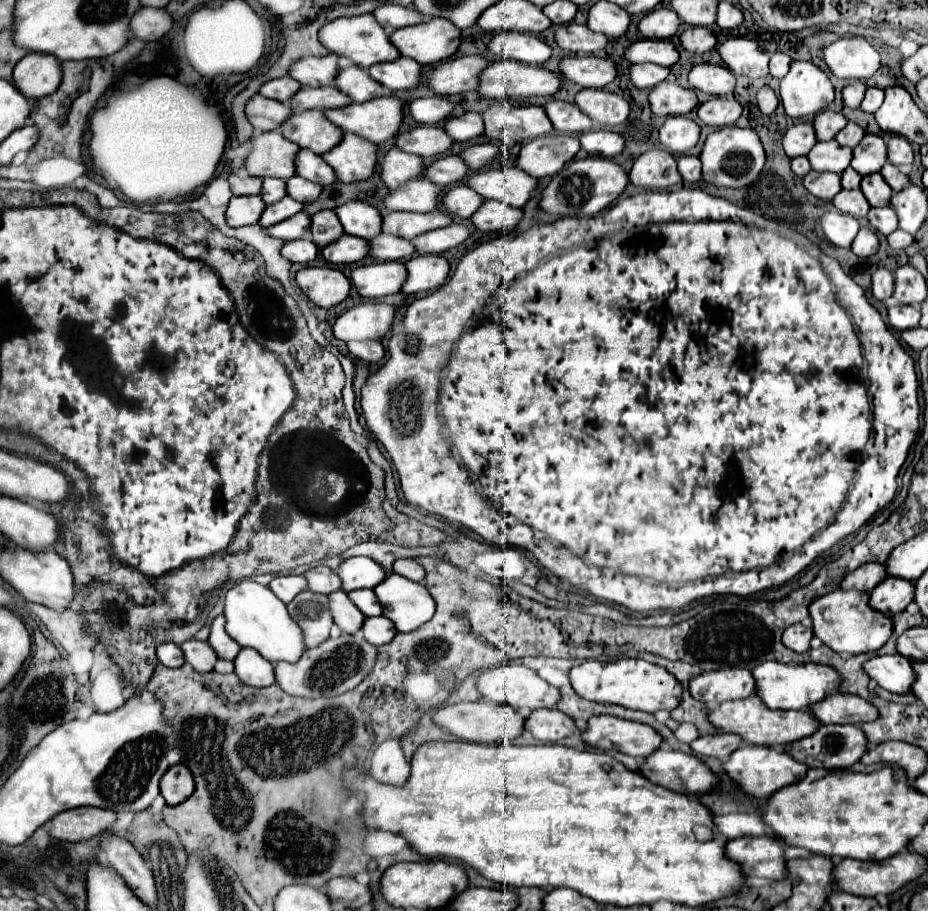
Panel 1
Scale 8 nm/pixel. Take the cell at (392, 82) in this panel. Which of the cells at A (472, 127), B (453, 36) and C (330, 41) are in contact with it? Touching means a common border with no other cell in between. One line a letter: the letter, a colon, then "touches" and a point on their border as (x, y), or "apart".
A: apart
B: touches (412, 58)
C: touches (383, 62)

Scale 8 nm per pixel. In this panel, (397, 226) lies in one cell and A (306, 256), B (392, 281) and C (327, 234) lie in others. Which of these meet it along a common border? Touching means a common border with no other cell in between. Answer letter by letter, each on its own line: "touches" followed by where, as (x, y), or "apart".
A: apart
B: apart
C: apart

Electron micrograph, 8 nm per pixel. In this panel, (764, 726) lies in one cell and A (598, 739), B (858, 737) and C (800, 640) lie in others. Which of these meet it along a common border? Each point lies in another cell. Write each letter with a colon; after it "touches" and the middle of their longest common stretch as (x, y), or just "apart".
A: apart
B: touches (801, 738)
C: apart

